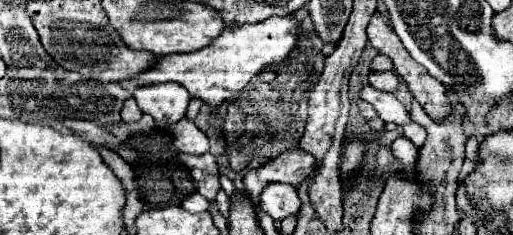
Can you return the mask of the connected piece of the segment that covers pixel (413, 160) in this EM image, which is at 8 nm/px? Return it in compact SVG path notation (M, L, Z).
M398 138L392 142L392 152L400 160L402 170L412 172L418 164L418 148L408 138Z

